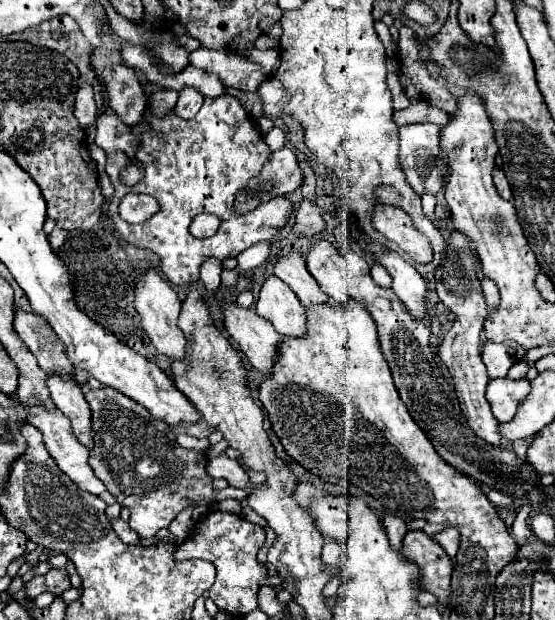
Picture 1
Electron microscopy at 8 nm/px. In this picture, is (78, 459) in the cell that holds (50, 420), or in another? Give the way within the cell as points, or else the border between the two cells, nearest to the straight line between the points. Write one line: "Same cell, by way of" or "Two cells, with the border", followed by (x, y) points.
Same cell, by way of (61, 431)

